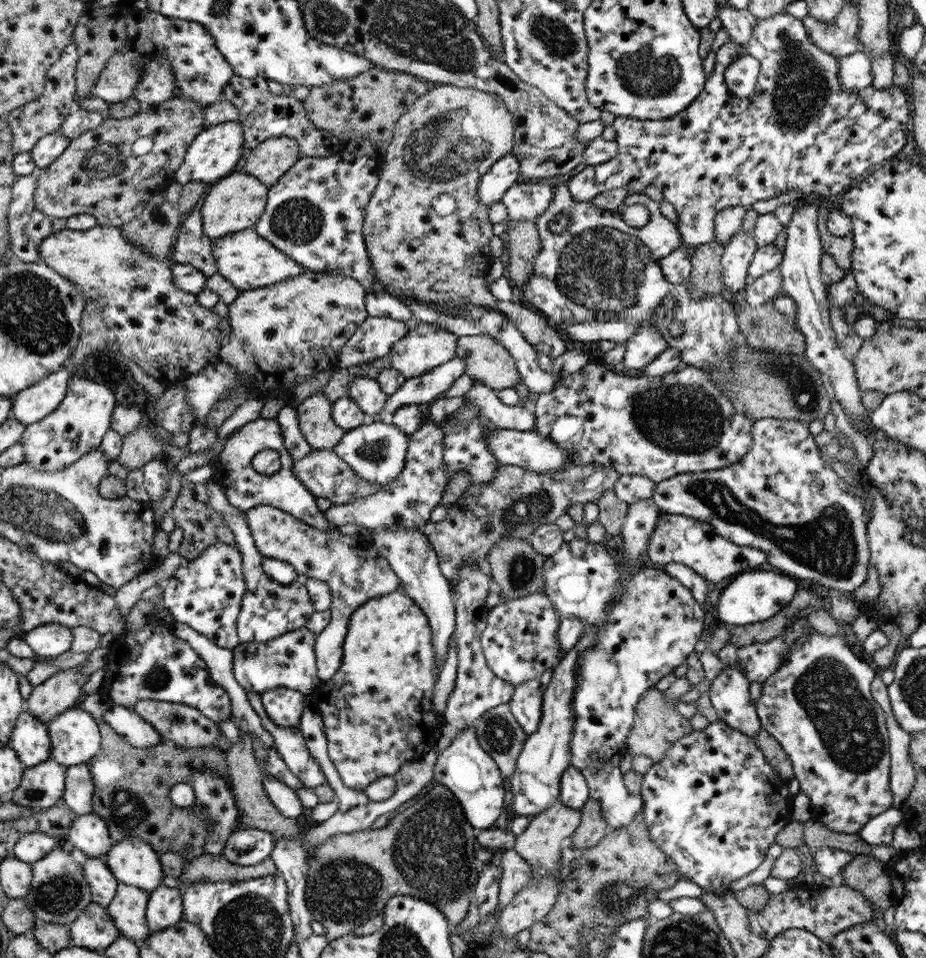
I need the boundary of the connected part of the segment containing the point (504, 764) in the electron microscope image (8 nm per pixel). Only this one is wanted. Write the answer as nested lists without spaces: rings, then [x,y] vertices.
[[[502,704],[485,712],[474,724],[474,729],[480,747],[490,753],[503,776],[512,776],[516,766],[516,759],[518,759],[520,751],[522,751],[528,734],[524,732],[520,723],[514,718],[514,715],[509,710],[509,706]]]

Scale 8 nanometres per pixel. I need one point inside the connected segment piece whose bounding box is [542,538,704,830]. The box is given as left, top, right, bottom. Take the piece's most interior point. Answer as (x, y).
(655, 623)

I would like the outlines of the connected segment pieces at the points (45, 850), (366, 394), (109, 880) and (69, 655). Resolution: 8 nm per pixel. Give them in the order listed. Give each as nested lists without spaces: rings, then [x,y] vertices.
[[[30,832],[14,843],[14,854],[17,859],[32,864],[44,859],[56,846],[56,838],[49,833]]]
[[[356,376],[350,381],[349,396],[366,414],[368,420],[380,414],[388,399],[388,394],[382,390],[377,379]]]
[[[88,857],[83,866],[85,878],[92,889],[92,902],[106,908],[117,896],[117,877],[113,876],[113,871],[102,858]]]
[[[68,650],[53,658],[36,660],[34,667],[32,667],[30,672],[27,672],[25,676],[33,687],[38,686],[57,672],[63,671],[70,666],[76,667],[77,665],[82,665],[90,653],[92,653],[92,651],[74,653]]]

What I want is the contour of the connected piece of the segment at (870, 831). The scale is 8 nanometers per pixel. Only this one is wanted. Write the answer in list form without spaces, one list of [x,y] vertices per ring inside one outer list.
[[[892,806],[866,823],[864,828],[858,832],[859,837],[870,845],[891,845],[894,840],[894,830],[898,828],[901,820],[902,813]]]

